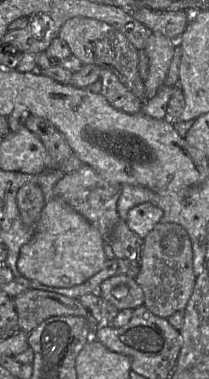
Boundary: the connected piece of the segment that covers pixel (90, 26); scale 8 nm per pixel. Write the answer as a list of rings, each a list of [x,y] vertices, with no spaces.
[[[74,17],[61,26],[58,37],[67,43],[71,54],[79,59],[83,65],[92,64],[110,70],[129,91],[143,102],[146,101],[144,80],[138,71],[138,50],[119,30],[97,19]]]

